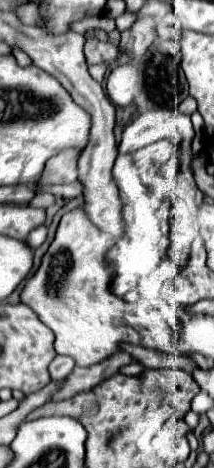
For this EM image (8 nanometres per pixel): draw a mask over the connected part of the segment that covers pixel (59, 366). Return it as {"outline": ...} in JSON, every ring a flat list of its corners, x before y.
{"outline":[[55,356,53,362,49,364,49,372,53,380,63,380,71,374,71,370,75,368,75,360,67,358,67,356]]}

